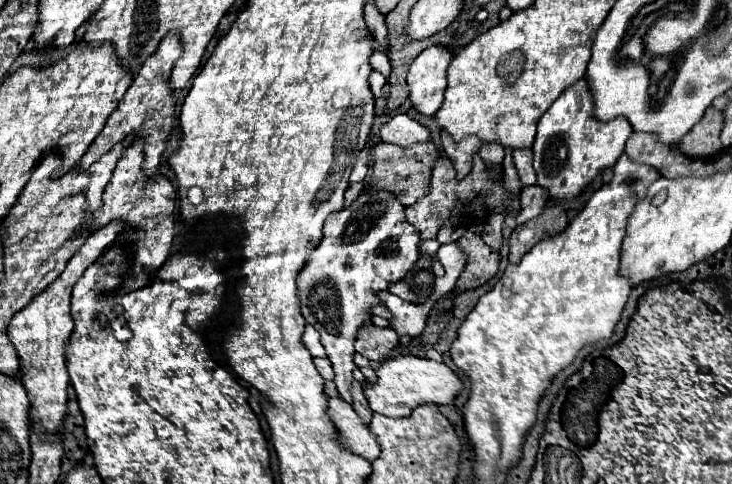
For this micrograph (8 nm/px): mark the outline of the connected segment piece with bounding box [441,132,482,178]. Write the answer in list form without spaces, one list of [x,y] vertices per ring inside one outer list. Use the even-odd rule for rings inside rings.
[[[441,132],[441,142],[443,142],[447,158],[453,162],[453,166],[457,170],[457,178],[465,178],[465,174],[469,174],[469,170],[473,168],[473,156],[479,151],[481,141],[477,136],[469,136],[469,138],[461,140],[459,144],[455,144],[449,138],[449,134]]]

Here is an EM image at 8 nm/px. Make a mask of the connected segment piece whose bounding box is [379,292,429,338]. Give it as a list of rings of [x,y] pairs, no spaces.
[[[381,292],[381,302],[391,310],[393,320],[391,320],[391,328],[403,336],[409,334],[411,338],[419,336],[425,328],[425,320],[427,320],[427,306],[423,304],[413,304],[413,302],[405,302],[401,298],[397,298],[391,292]]]

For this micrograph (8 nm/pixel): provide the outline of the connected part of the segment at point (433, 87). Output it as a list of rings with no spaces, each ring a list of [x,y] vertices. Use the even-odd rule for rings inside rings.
[[[429,46],[411,64],[407,74],[411,106],[423,114],[433,116],[443,104],[443,92],[447,88],[447,66],[451,52],[443,46]]]

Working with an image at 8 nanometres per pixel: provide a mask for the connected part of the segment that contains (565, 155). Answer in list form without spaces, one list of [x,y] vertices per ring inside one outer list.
[[[581,78],[577,84],[567,88],[539,120],[533,144],[537,184],[547,190],[549,200],[557,202],[577,198],[595,180],[601,168],[615,166],[631,134],[633,128],[625,118],[615,118],[611,122],[599,122],[593,118],[593,96],[587,80]]]

